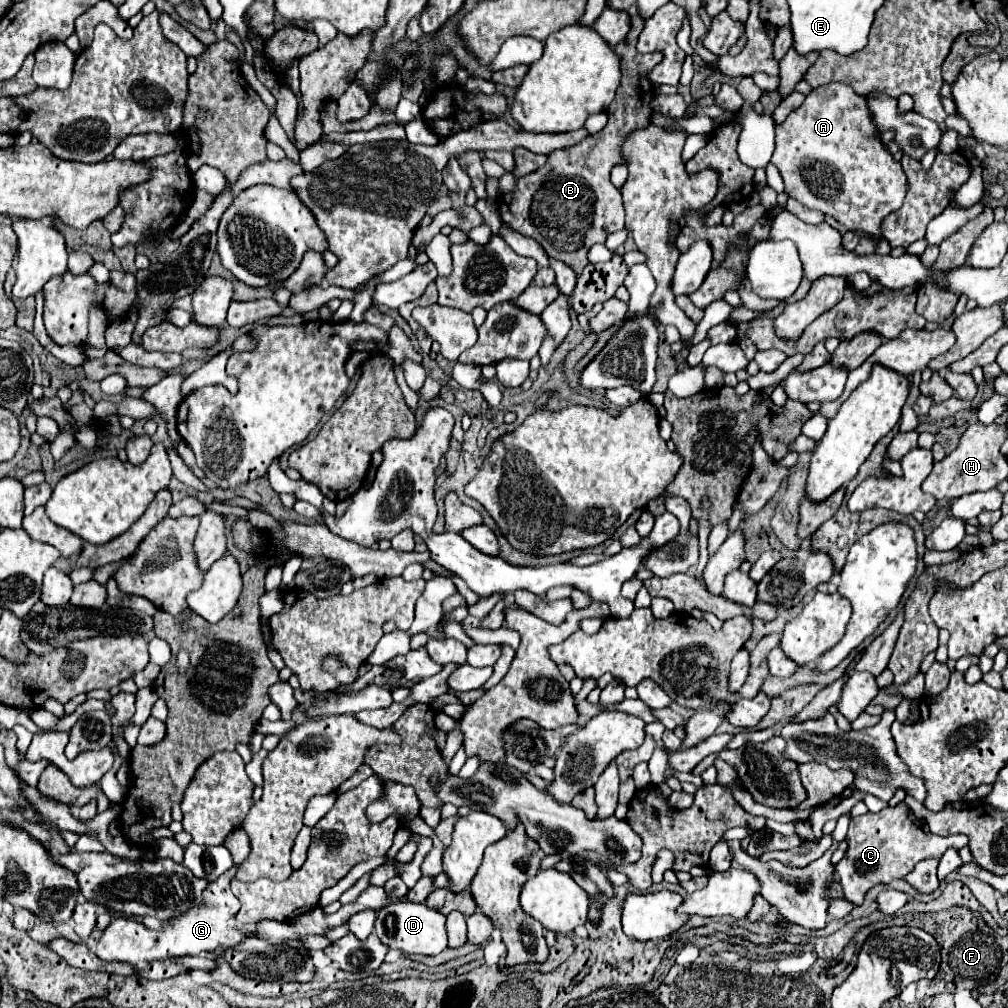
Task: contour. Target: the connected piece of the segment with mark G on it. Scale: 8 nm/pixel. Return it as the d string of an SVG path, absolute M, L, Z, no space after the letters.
M234 865L226 875L220 875L216 881L208 885L208 889L204 891L206 907L192 907L188 913L178 917L178 923L166 925L162 933L152 931L134 919L124 919L124 917L112 919L112 923L104 929L98 941L98 949L96 949L98 957L102 961L124 961L140 967L142 963L154 961L154 959L200 955L204 951L214 951L216 947L222 947L222 949L236 947L246 937L238 927L232 925L232 919L240 909L240 901L232 893L230 881L236 877L238 869L240 865Z

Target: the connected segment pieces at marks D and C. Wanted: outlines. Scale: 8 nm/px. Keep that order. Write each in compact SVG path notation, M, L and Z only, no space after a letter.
M414 901L392 903L378 911L374 927L376 927L376 935L384 945L388 945L390 949L400 949L406 955L414 955L414 953L436 955L448 947L446 917L440 911L426 907L426 903L414 903Z
M900 801L896 807L884 807L878 813L866 813L862 817L852 817L850 829L846 835L848 851L840 863L836 863L836 873L844 891L844 897L854 905L862 905L864 895L878 883L890 883L892 879L906 877L914 865L930 855L942 855L944 849L954 847L960 850L968 844L964 834L946 837L926 833L920 825L914 823L914 813L910 807Z

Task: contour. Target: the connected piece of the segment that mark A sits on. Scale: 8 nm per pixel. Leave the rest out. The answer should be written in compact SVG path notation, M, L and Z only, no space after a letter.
M828 83L818 89L812 89L806 101L778 125L776 151L772 163L778 167L786 193L810 209L818 209L824 215L834 217L840 225L850 231L864 231L854 252L857 255L869 255L876 251L876 245L882 237L882 221L888 213L902 207L908 183L900 163L888 153L880 139L880 131L870 125L870 113L866 99L854 93L846 83Z

